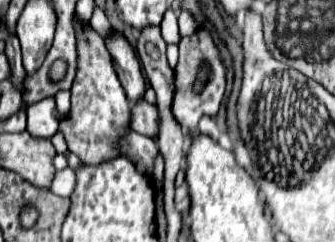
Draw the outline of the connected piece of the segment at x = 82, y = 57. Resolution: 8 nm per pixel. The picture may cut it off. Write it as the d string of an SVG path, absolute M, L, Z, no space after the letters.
M74 19L74 29L78 37L78 75L72 85L72 109L60 119L60 133L66 137L68 151L88 165L100 165L120 157L118 141L130 129L130 103L118 81L104 39L88 23L78 19Z

